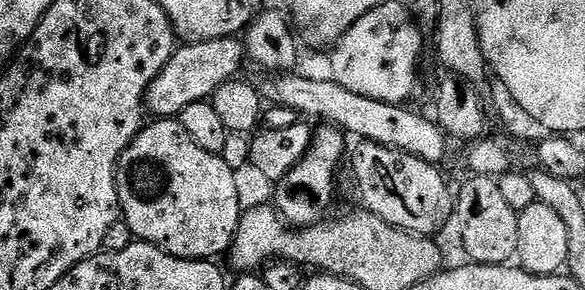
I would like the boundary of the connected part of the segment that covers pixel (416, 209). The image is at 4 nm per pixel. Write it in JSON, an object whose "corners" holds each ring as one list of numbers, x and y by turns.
{"corners":[[364,142,359,147,352,160,352,172,367,211,414,236,432,238,447,226,448,220,450,224,454,216,454,192,448,189,437,165,381,144]]}

